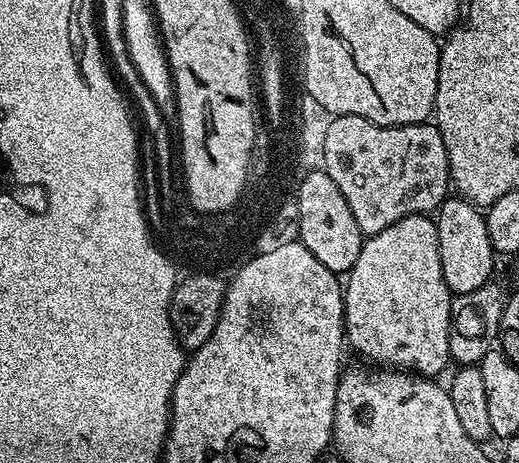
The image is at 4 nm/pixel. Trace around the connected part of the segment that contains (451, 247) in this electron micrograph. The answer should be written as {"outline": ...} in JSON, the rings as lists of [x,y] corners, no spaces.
{"outline":[[[450,194],[445,197],[435,213],[437,233],[439,234],[439,262],[443,270],[443,282],[447,282],[450,293],[462,296],[471,294],[471,290],[479,290],[490,283],[493,272],[495,253],[491,246],[491,238],[487,238],[487,222],[485,212],[478,205],[466,200],[464,196]]]}

